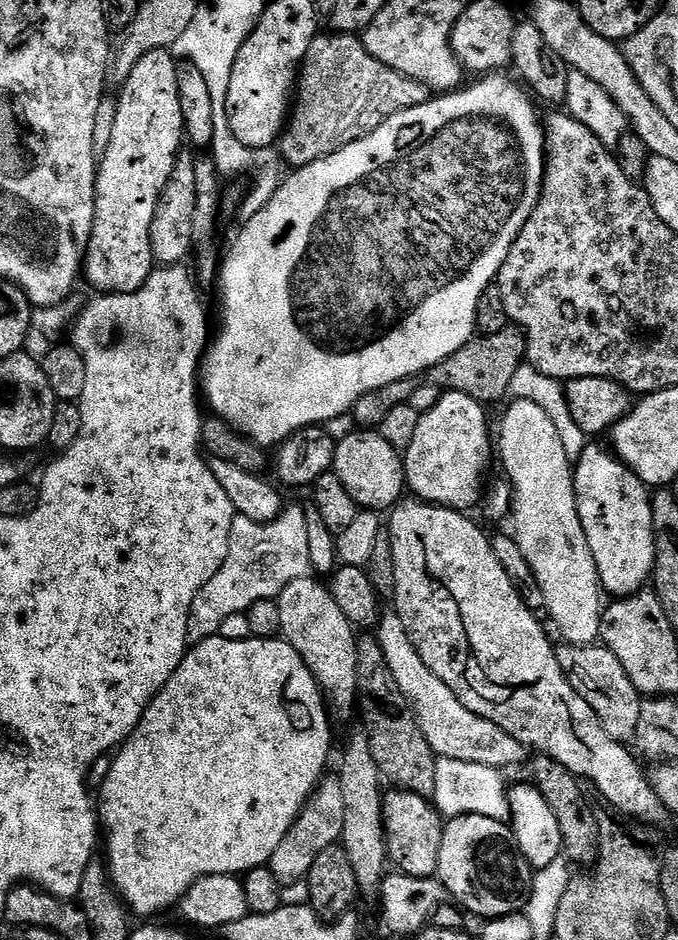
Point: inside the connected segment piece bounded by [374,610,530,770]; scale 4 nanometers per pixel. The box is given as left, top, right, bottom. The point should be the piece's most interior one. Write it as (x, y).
(453, 732)

